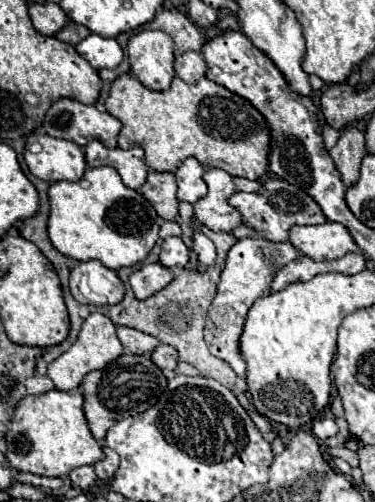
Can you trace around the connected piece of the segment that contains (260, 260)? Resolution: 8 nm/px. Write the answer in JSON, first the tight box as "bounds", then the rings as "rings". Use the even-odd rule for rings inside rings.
{"bounds":[205,238,299,378],"rings":[[[241,238],[227,252],[227,262],[217,284],[217,294],[207,310],[205,342],[211,354],[225,360],[237,372],[239,378],[245,378],[245,362],[237,346],[245,314],[257,298],[271,292],[271,282],[273,282],[275,272],[281,270],[287,262],[295,260],[297,256],[299,252],[293,248],[291,242],[281,244],[281,242],[269,242],[265,238]]]}

